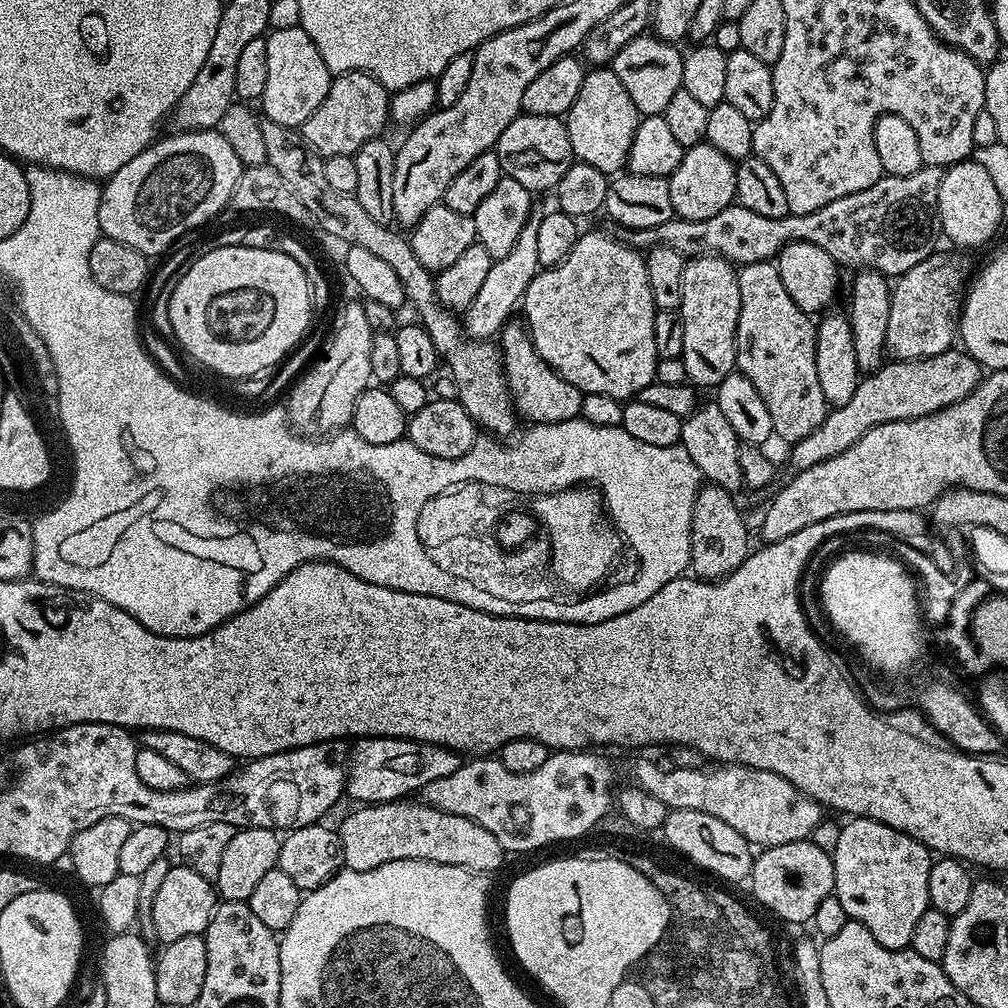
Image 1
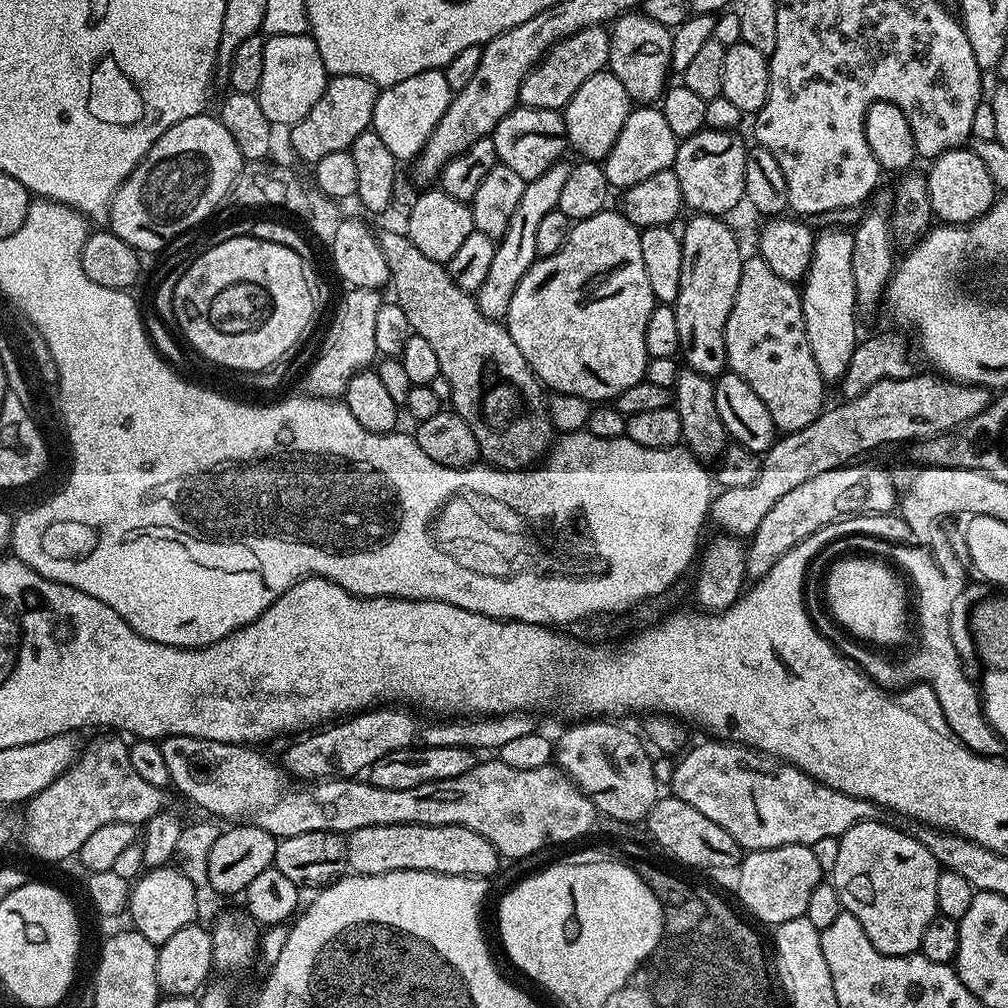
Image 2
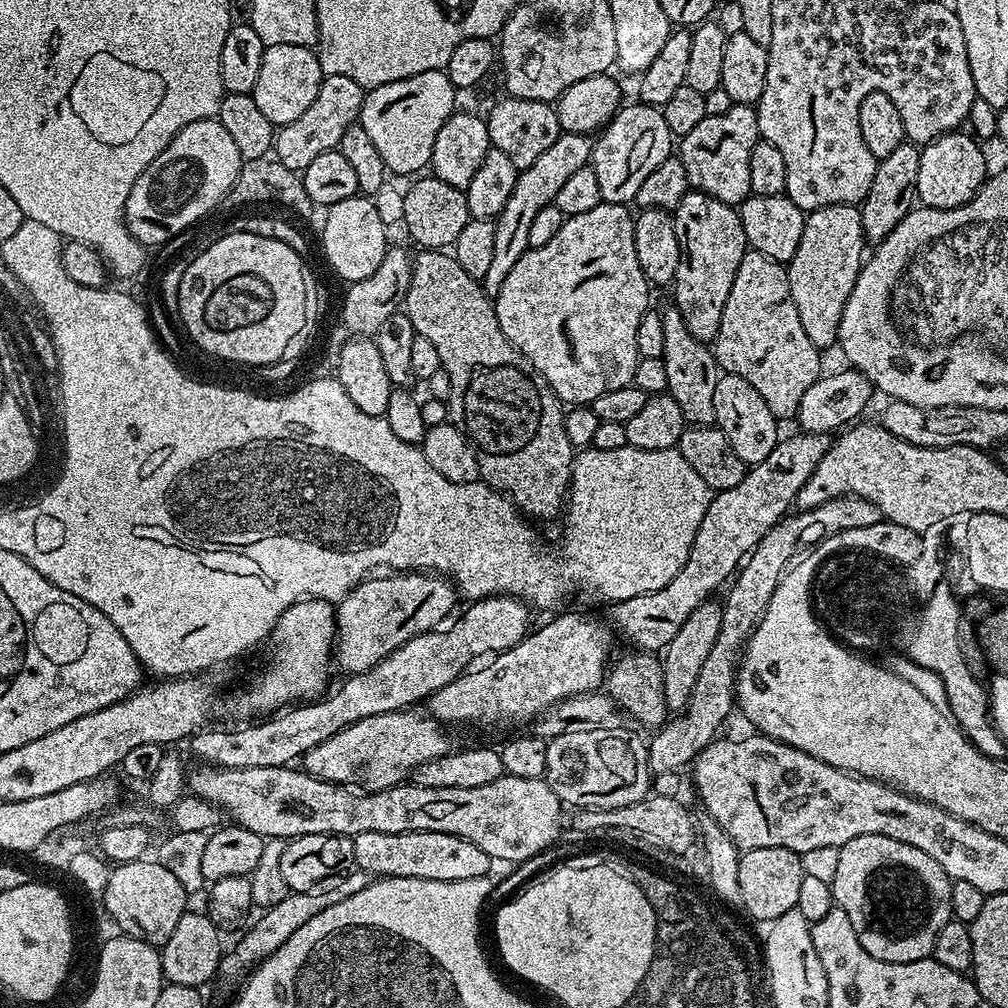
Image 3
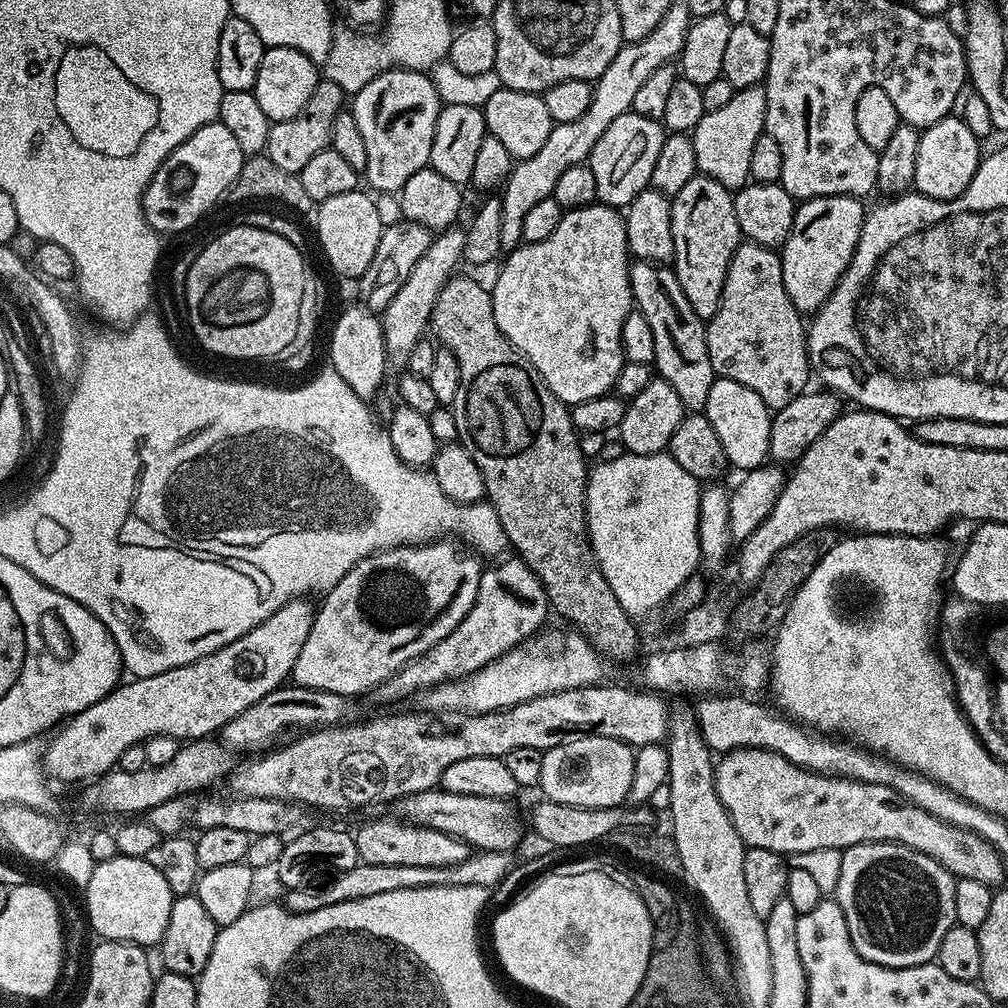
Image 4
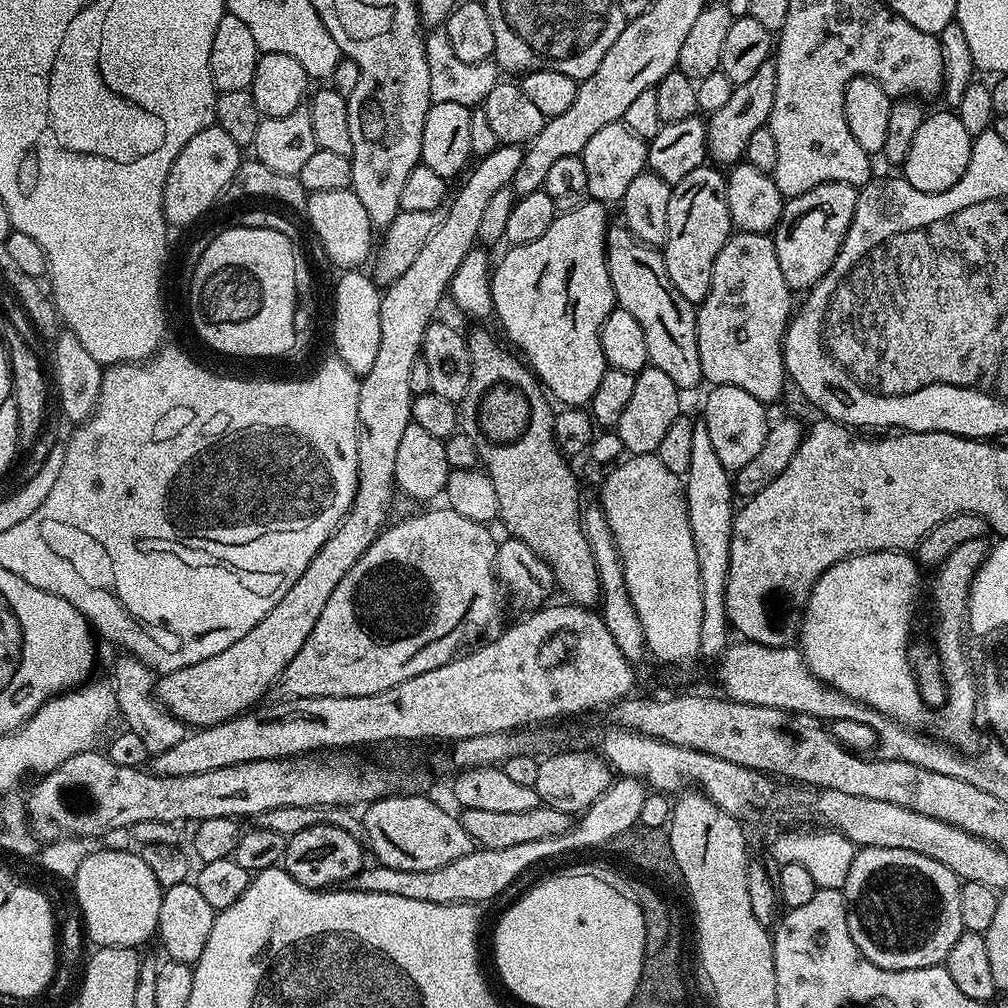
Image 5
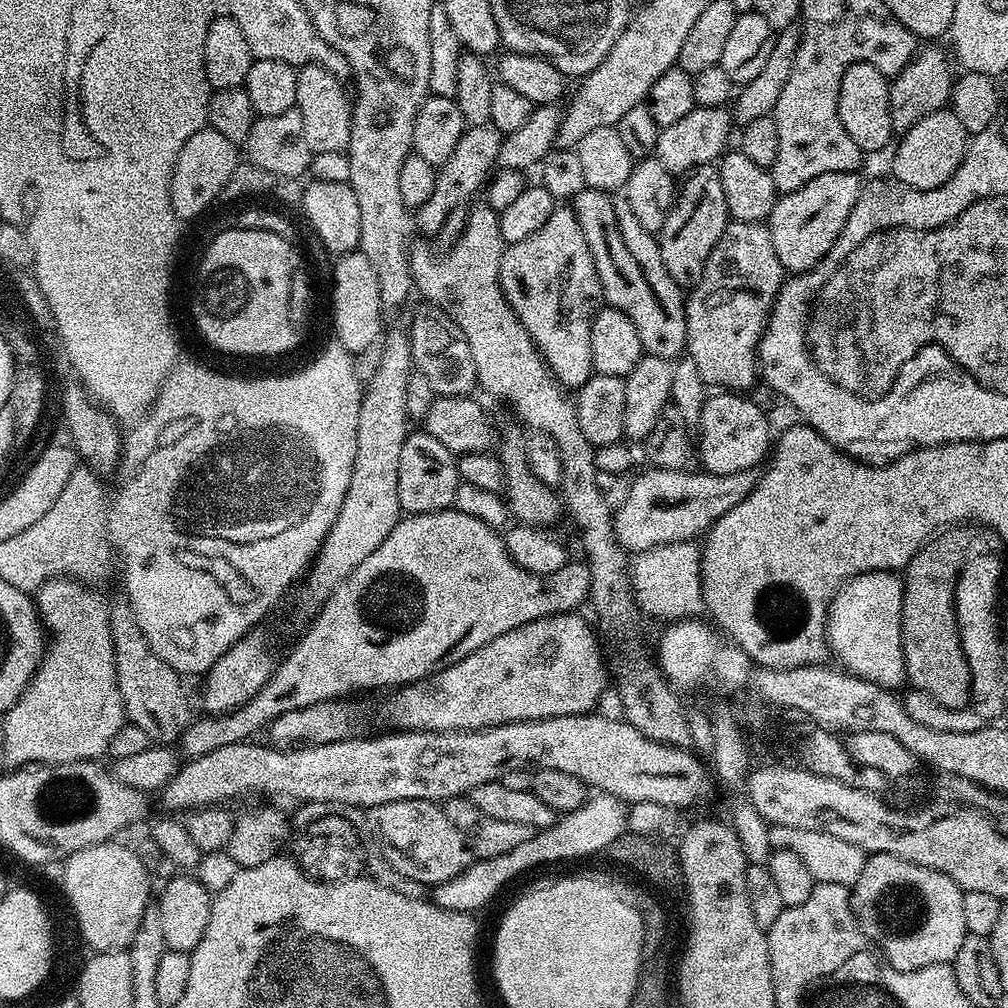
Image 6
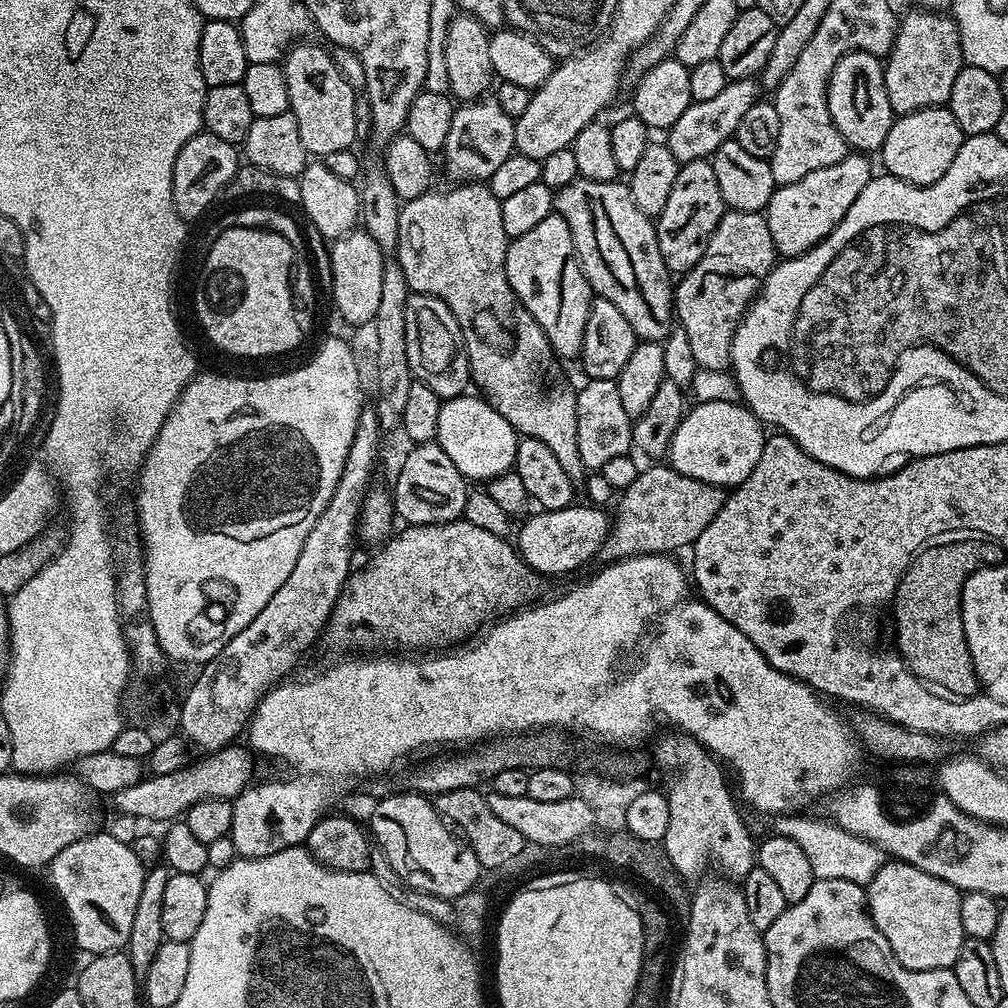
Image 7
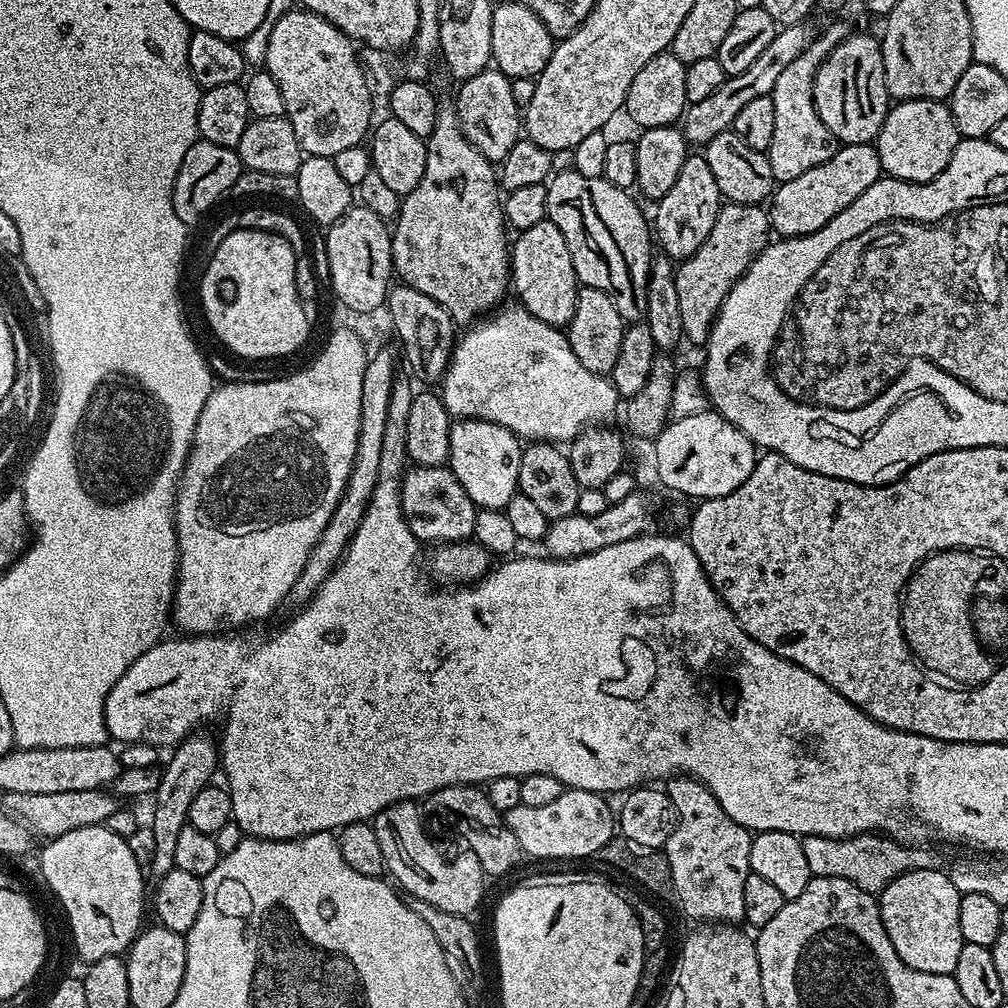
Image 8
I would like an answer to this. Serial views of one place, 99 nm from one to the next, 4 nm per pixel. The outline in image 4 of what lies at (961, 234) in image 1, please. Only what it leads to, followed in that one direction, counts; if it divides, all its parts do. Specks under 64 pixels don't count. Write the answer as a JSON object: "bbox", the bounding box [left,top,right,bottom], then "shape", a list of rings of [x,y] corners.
{"bbox":[914,114,982,200],"shape":[[[953,114],[923,129],[918,142],[918,163],[914,166],[914,188],[922,196],[935,200],[958,198],[970,186],[982,159],[981,137],[970,134],[970,126]]]}

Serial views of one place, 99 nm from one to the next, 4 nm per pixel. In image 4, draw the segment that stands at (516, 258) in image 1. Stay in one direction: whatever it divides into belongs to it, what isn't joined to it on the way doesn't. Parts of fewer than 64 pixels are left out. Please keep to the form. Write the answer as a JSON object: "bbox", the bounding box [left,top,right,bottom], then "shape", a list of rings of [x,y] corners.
{"bbox":[502,2,690,250],"shape":[[[673,2],[666,10],[662,22],[646,34],[646,38],[625,43],[618,50],[614,62],[606,66],[606,70],[594,82],[590,106],[582,118],[574,122],[553,123],[550,130],[550,138],[542,145],[538,154],[533,154],[525,160],[515,161],[512,165],[512,173],[502,185],[502,249],[511,250],[519,248],[522,243],[522,222],[526,219],[526,213],[542,198],[552,195],[554,182],[558,182],[558,174],[569,166],[578,166],[585,163],[594,150],[594,142],[606,134],[606,126],[614,122],[622,114],[630,111],[634,102],[634,93],[638,86],[654,74],[663,64],[669,64],[679,57],[682,46],[686,42],[686,34],[690,23],[688,5],[684,2]]]}

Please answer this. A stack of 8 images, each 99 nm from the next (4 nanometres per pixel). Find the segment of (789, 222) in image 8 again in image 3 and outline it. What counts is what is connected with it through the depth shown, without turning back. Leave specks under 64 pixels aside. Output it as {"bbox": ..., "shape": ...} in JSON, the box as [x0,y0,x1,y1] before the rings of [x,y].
{"bbox":[788,204,866,350],"shape":[[[854,204],[822,206],[807,213],[804,218],[802,242],[794,250],[794,258],[788,261],[790,298],[798,306],[798,318],[802,318],[802,330],[821,350],[837,343],[842,322],[842,310],[854,290],[856,279],[866,259],[866,241],[860,210]]]}

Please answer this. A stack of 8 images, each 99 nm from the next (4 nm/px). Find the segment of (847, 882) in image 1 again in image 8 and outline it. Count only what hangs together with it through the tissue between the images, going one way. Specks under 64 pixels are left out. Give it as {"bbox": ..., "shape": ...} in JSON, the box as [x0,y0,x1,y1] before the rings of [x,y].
{"bbox":[878,868,965,976],"shape":[[[940,868],[910,870],[878,893],[882,926],[886,926],[894,950],[906,966],[926,974],[951,976],[965,943],[962,930],[958,930],[961,895],[954,882],[950,882],[948,872]]]}

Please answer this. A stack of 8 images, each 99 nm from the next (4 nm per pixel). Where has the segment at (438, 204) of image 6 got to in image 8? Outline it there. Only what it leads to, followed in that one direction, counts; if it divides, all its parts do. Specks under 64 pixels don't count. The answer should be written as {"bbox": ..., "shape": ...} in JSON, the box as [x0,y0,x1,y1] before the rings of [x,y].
{"bbox":[454,66,522,160],"shape":[[[489,66],[482,70],[482,74],[474,74],[474,78],[463,81],[459,88],[460,93],[457,94],[456,100],[454,99],[454,107],[464,137],[487,160],[504,160],[506,154],[510,154],[510,146],[514,146],[522,136],[522,110],[518,102],[514,102],[512,80],[499,68]]]}

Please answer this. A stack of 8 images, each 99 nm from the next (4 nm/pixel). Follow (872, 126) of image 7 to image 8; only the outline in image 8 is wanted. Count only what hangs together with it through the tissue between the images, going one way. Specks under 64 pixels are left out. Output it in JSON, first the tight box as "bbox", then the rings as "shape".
{"bbox":[814,34,890,145],"shape":[[[849,34],[824,59],[814,78],[814,106],[818,110],[818,118],[826,122],[841,145],[870,144],[875,141],[890,107],[882,50],[877,37]]]}

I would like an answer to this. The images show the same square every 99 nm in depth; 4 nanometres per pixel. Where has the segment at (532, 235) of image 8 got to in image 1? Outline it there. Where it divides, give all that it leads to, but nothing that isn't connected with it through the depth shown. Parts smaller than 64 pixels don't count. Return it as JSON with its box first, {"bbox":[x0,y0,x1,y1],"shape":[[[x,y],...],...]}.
{"bbox":[522,231,657,402],"shape":[[[607,231],[588,232],[577,235],[574,250],[566,254],[566,258],[554,268],[546,268],[536,273],[536,276],[526,286],[526,294],[522,301],[523,323],[526,325],[532,345],[538,350],[540,357],[548,363],[549,368],[553,368],[559,376],[570,386],[577,388],[579,392],[590,394],[610,394],[610,398],[621,402],[627,402],[633,398],[639,397],[640,391],[646,386],[650,386],[656,378],[657,354],[654,350],[654,318],[657,314],[656,303],[650,294],[650,282],[646,282],[646,266],[644,265],[644,256],[637,249],[625,244],[622,240],[615,240],[609,236]]]}

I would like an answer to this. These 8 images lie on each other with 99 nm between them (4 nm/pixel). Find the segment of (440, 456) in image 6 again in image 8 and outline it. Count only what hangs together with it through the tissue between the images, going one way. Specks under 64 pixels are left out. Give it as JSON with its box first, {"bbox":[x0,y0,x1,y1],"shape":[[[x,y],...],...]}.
{"bbox":[400,466,478,545],"shape":[[[447,466],[409,467],[400,481],[400,505],[409,530],[421,542],[436,540],[437,545],[459,544],[472,536],[478,509],[466,490],[462,490],[462,482],[458,482]]]}

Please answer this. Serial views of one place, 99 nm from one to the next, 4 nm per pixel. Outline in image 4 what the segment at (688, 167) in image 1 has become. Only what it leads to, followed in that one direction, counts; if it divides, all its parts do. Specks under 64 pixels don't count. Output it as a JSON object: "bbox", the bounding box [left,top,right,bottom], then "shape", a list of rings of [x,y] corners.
{"bbox":[690,87,766,190],"shape":[[[763,87],[741,88],[736,91],[734,98],[726,102],[726,106],[721,106],[718,110],[705,112],[698,122],[698,126],[693,128],[690,135],[694,146],[694,158],[697,169],[703,175],[714,178],[714,182],[722,182],[729,190],[739,190],[749,183],[750,180],[750,154],[754,150],[754,142],[765,131],[766,122],[766,94]]]}

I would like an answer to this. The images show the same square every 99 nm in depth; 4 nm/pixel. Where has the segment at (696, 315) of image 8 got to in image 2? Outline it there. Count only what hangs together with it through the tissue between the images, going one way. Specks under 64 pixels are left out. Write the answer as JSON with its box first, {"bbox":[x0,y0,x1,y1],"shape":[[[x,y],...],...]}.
{"bbox":[726,254,826,433],"shape":[[[758,254],[745,259],[742,278],[738,278],[738,294],[734,294],[734,306],[730,318],[726,318],[726,358],[731,372],[738,374],[762,398],[781,433],[810,426],[824,411],[826,381],[818,374],[814,354],[810,354],[810,342],[806,342],[797,285],[774,274]]]}

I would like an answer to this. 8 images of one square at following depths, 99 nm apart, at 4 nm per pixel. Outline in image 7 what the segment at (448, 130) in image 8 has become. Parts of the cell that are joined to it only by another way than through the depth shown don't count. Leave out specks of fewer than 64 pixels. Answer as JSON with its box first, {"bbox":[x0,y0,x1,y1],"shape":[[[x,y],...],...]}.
{"bbox":[394,182,586,482],"shape":[[[460,182],[456,188],[445,192],[429,190],[418,198],[407,201],[401,207],[398,218],[398,242],[394,259],[406,276],[406,282],[413,293],[433,296],[449,307],[457,319],[458,326],[464,335],[464,346],[468,352],[471,383],[485,388],[483,399],[514,426],[518,434],[538,438],[550,446],[550,454],[562,462],[562,470],[574,482],[583,481],[586,469],[582,457],[578,454],[578,418],[576,417],[576,392],[560,384],[549,392],[543,392],[536,385],[536,375],[543,364],[554,360],[554,353],[542,326],[522,306],[518,294],[506,278],[506,254],[510,237],[502,227],[502,206],[493,192],[484,182]]]}

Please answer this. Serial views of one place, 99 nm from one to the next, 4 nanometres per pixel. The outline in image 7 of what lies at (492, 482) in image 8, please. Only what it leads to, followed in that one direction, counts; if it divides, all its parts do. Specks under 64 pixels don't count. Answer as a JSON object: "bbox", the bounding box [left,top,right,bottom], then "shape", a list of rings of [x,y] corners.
{"bbox":[435,394,518,482],"shape":[[[463,394],[445,399],[438,410],[438,430],[435,443],[446,450],[450,462],[469,482],[487,482],[513,471],[516,462],[518,433],[494,406],[479,395]]]}

